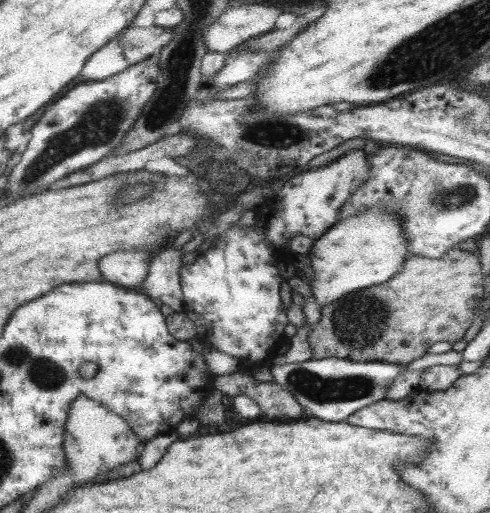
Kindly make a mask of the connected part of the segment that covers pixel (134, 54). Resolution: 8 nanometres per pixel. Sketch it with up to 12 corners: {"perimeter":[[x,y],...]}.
{"perimeter":[[126,28],[120,34],[128,64],[168,45],[173,28]]}

